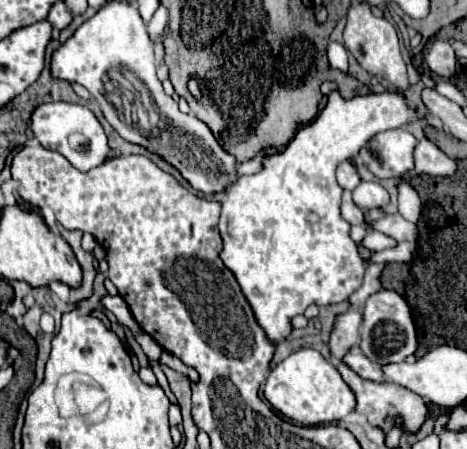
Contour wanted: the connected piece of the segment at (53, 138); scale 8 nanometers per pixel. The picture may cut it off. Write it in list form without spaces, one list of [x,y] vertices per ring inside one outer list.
[[[56,101],[56,103],[38,105],[30,117],[30,129],[32,129],[34,139],[42,147],[46,147],[50,151],[58,151],[80,171],[90,171],[90,169],[98,167],[110,151],[108,137],[102,129],[100,121],[88,107],[78,105],[78,103]]]

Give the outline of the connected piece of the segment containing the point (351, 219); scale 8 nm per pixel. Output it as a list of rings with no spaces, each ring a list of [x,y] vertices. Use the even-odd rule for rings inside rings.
[[[344,190],[342,195],[342,217],[352,225],[362,225],[364,223],[364,213],[356,207],[349,190]]]

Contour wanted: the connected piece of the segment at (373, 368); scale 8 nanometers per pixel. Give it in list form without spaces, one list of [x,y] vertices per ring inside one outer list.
[[[350,351],[350,353],[344,357],[344,363],[346,363],[350,369],[354,369],[360,377],[364,377],[364,379],[370,379],[370,381],[376,381],[376,383],[386,381],[382,369],[380,369],[378,365],[374,365],[374,361],[370,361],[364,353],[354,353],[354,351]]]

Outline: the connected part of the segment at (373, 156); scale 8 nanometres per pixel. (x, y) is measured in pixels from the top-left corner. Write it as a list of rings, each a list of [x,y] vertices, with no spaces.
[[[388,129],[374,135],[362,149],[364,165],[380,179],[402,177],[414,167],[412,151],[416,139],[406,129]]]

